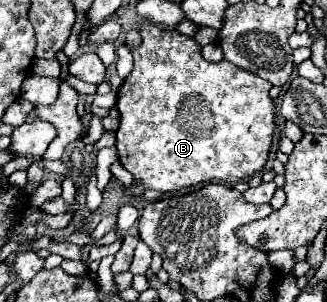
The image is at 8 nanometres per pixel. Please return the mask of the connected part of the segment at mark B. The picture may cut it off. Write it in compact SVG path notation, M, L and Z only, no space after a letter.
M143 25L139 33L141 45L129 47L135 67L117 93L121 123L117 129L117 153L121 165L135 179L131 187L123 187L125 195L141 197L145 189L171 193L193 187L199 189L209 183L235 185L259 173L269 159L275 133L275 105L269 97L273 85L249 71L237 69L227 59L219 63L205 61L201 45L193 37L157 25Z

